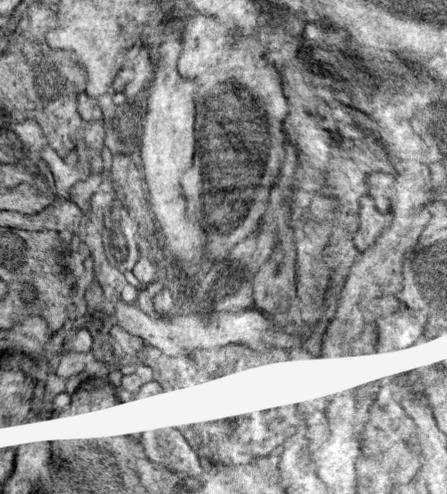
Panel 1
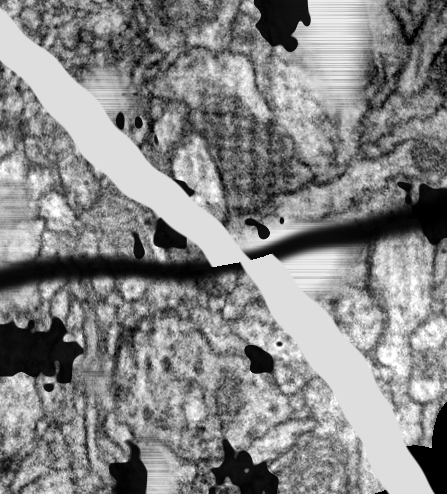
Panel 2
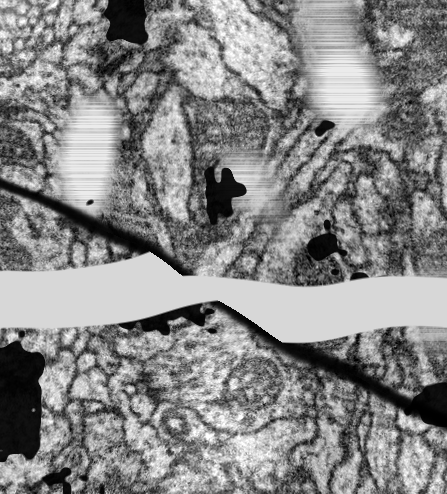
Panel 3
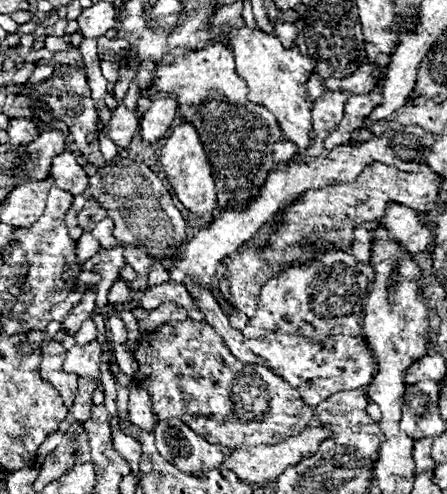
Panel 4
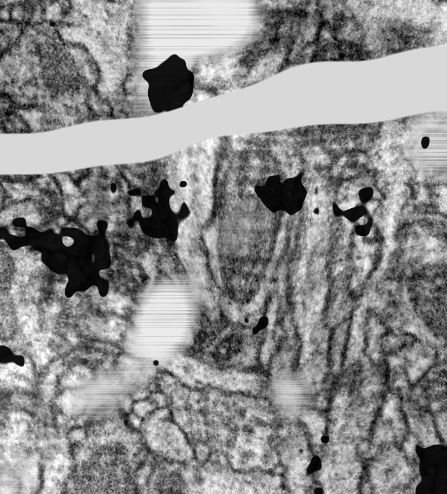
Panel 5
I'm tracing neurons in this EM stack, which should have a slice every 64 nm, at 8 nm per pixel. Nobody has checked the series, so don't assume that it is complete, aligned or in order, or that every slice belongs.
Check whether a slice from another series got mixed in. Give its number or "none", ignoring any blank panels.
none

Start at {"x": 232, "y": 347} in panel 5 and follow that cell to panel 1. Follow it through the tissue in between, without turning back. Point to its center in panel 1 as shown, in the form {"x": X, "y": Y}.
{"x": 229, "y": 285}

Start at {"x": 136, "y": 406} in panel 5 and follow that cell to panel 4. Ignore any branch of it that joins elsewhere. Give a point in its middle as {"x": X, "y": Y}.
{"x": 141, "y": 415}

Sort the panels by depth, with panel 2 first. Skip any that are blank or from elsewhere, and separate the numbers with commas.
2, 4, 3, 1, 5

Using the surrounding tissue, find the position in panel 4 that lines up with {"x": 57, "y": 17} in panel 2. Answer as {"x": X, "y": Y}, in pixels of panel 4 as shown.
{"x": 48, "y": 21}

